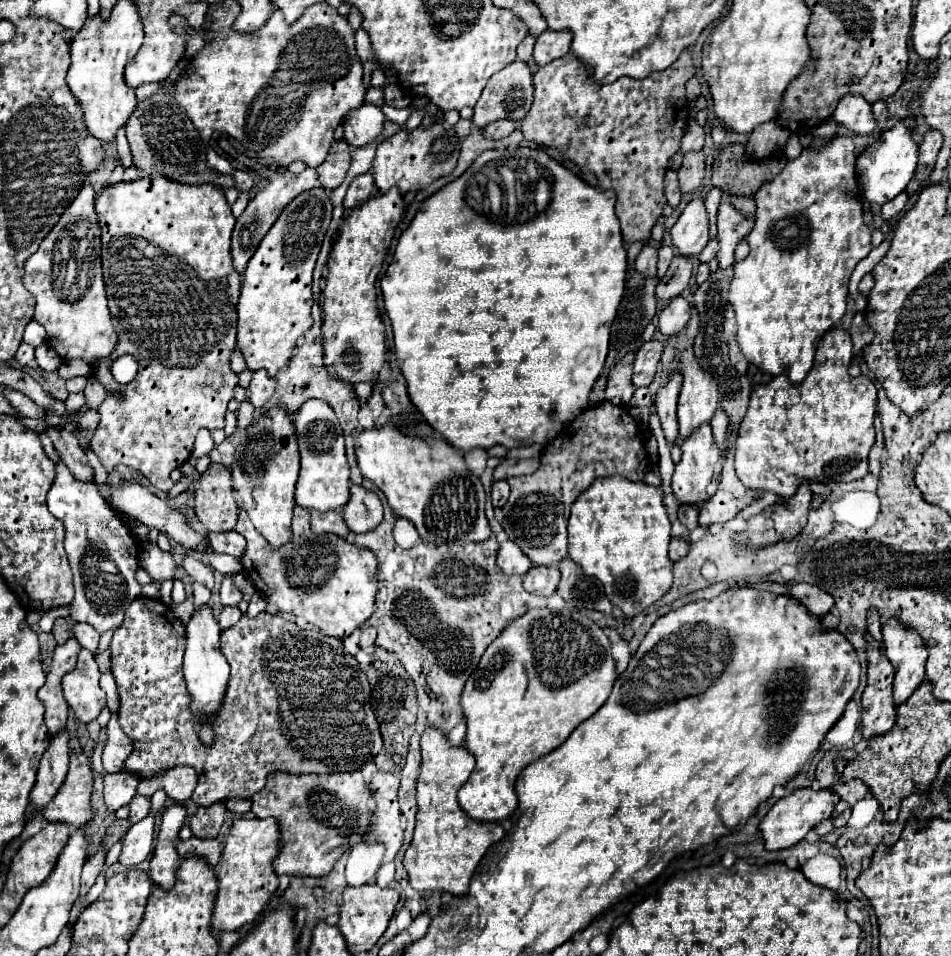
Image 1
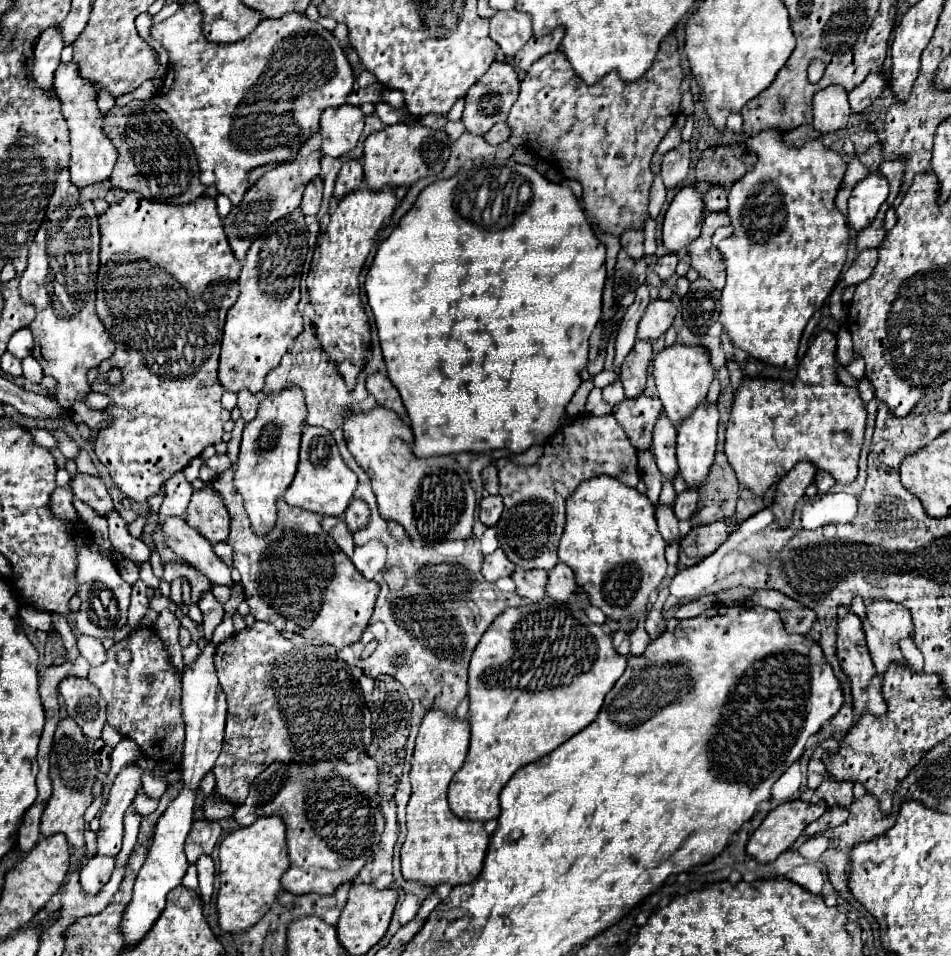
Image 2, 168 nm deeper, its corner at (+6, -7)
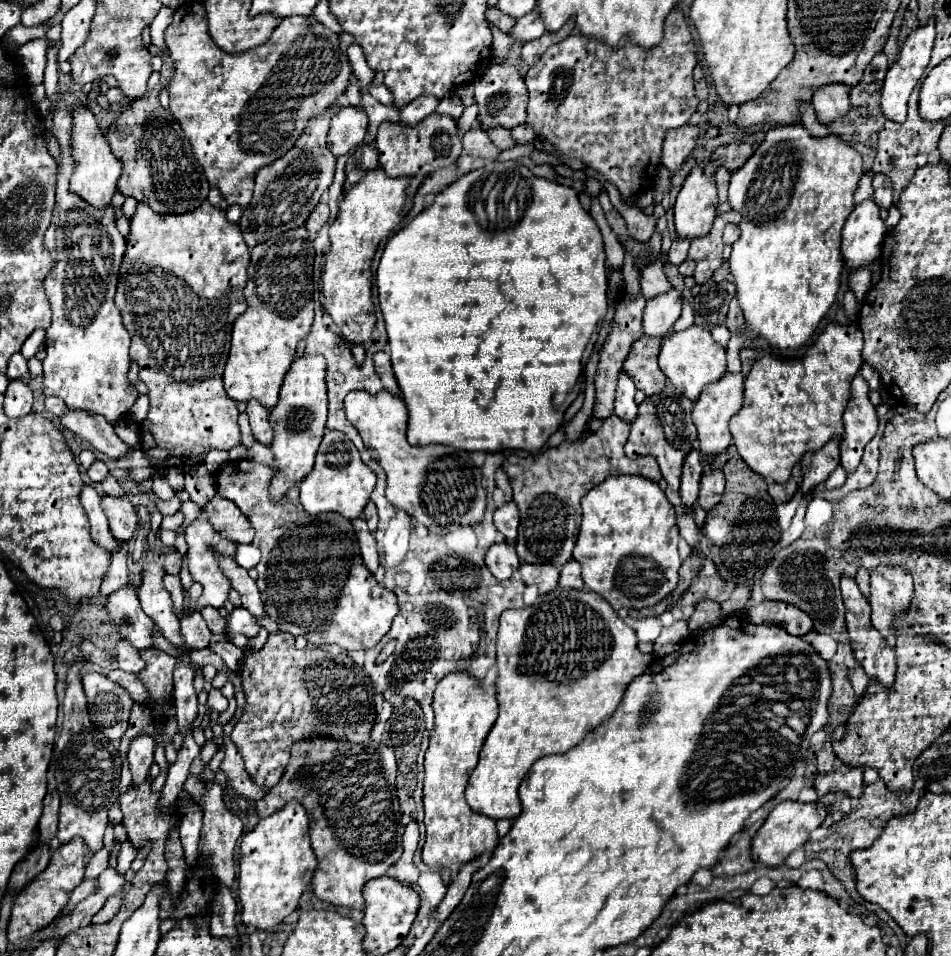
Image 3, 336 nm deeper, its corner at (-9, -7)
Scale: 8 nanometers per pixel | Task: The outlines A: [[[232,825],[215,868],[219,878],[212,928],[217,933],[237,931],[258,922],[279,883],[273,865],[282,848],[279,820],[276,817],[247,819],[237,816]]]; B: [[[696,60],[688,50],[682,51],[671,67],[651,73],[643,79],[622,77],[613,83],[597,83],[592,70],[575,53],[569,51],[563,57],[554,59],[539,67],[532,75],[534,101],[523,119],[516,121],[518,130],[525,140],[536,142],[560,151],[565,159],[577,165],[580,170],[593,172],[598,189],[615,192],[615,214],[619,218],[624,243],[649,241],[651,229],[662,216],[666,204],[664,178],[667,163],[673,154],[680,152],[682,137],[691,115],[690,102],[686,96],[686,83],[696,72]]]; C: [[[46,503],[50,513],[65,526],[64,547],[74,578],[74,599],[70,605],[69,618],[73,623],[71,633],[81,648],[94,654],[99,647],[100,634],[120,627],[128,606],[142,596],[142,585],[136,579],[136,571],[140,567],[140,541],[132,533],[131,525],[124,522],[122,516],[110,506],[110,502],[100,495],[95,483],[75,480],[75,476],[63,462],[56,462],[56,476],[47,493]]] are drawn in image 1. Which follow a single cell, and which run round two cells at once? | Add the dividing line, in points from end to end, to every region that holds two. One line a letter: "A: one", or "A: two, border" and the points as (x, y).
A: one
B: one
C: two, border (73, 623), (76, 621), (86, 622), (99, 634)

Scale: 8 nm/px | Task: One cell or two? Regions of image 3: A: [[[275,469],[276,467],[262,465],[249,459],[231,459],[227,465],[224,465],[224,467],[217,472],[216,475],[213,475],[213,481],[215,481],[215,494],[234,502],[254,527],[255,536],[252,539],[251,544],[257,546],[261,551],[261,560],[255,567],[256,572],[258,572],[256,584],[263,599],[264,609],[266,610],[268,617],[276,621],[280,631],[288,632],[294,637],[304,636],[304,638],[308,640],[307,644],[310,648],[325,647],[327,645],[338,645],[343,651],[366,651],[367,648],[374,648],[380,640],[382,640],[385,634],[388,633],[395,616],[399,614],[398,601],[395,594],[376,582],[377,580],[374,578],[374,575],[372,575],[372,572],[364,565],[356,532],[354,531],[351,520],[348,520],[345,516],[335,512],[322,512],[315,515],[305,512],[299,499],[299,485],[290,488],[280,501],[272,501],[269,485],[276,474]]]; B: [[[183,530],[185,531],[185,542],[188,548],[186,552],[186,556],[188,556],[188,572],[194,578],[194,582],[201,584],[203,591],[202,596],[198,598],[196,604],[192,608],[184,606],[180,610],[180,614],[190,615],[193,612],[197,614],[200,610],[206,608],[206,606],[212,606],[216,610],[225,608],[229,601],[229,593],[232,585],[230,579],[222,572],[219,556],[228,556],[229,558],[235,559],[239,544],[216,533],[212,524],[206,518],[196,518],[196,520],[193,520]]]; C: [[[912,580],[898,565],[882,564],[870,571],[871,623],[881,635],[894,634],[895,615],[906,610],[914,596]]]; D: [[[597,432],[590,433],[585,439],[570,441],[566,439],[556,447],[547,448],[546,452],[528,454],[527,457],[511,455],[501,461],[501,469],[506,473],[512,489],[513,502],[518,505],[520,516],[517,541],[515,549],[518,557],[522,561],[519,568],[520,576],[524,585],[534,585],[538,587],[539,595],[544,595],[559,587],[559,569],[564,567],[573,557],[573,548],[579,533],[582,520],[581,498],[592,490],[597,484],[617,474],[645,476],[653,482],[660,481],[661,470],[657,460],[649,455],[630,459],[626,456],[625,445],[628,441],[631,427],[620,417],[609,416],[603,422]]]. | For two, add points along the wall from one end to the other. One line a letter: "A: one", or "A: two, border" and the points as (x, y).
A: one
B: one
C: one
D: two, border (522, 562), (547, 563), (559, 568)

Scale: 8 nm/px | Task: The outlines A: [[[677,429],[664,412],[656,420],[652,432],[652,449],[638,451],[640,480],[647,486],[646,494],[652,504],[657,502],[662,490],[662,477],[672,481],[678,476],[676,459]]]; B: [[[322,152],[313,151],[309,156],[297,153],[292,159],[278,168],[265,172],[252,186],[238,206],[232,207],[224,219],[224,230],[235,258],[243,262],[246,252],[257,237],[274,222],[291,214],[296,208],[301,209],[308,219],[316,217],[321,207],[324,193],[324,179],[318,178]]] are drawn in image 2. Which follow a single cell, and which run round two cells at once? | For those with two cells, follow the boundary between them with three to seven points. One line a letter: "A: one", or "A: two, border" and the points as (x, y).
A: two, border (652, 449), (655, 463), (663, 475)
B: two, border (316, 178), (304, 188), (299, 207)

